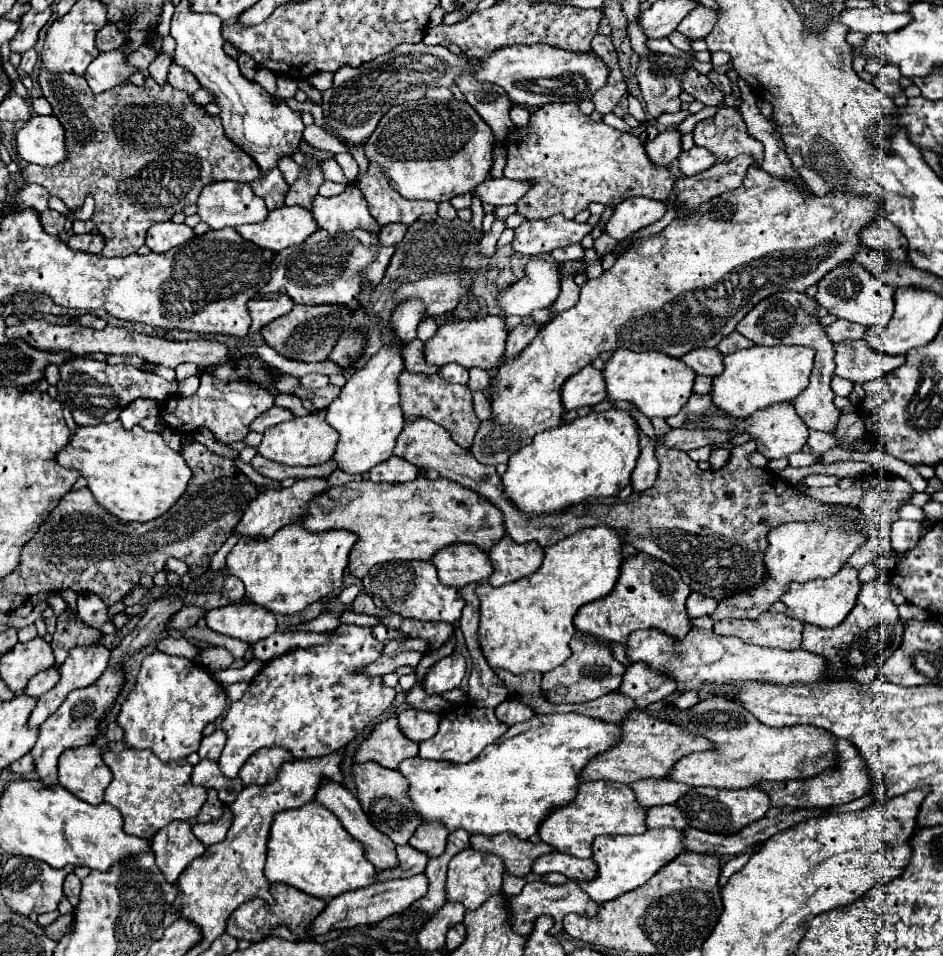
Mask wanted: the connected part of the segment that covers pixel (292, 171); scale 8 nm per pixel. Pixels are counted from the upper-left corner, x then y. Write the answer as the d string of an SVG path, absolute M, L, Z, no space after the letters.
M290 157L280 159L278 161L278 168L282 172L285 181L289 185L292 185L295 182L295 180L299 176L299 171L301 171L301 166L298 165Z

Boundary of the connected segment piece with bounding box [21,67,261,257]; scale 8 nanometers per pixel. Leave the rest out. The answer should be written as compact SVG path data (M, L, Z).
M39 67L37 83L43 97L51 103L53 115L65 127L67 159L55 167L29 165L21 171L25 183L37 183L47 189L49 195L59 197L69 209L83 205L83 199L91 193L95 199L95 213L103 217L105 243L103 257L127 257L145 243L145 233L151 225L171 221L171 217L183 211L187 205L195 205L201 189L213 181L241 181L249 183L261 173L251 157L233 145L225 133L219 117L205 113L203 105L195 105L193 97L185 91L173 89L169 83L159 85L153 77L145 77L145 87L133 83L119 85L105 93L93 93L87 81L73 73L55 73Z

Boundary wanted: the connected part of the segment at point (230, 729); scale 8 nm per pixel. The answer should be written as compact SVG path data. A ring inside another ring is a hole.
M339 625L331 631L331 639L323 645L313 645L307 649L295 649L285 655L269 659L261 671L251 679L245 695L239 701L233 701L229 711L221 721L221 729L227 735L225 749L219 757L219 767L227 777L237 777L241 765L251 757L251 753L259 751L261 747L281 745L293 757L307 759L307 757L323 757L331 755L337 749L345 747L363 729L377 719L395 699L395 689L387 687L381 677L369 677L361 673L361 667L367 667L371 661L381 657L385 643L373 637L373 627L359 627L359 625Z

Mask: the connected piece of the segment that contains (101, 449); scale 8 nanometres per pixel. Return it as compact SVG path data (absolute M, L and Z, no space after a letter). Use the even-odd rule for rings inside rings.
M119 421L101 423L97 427L79 427L71 443L65 447L65 451L59 453L59 463L67 469L77 469L87 479L89 489L95 495L97 503L125 523L131 523L131 521L145 523L161 517L177 501L177 497L185 493L187 483L191 479L191 469L181 457L181 453L169 449L159 433L145 431L139 425L127 431L127 429L121 429Z

